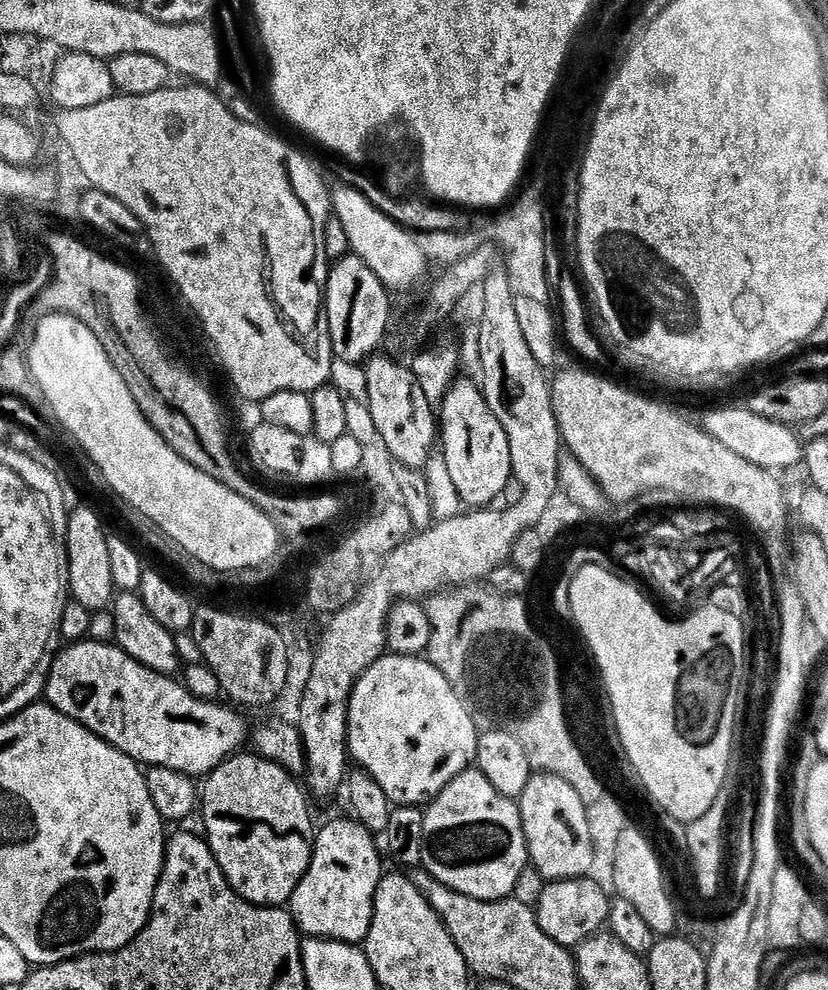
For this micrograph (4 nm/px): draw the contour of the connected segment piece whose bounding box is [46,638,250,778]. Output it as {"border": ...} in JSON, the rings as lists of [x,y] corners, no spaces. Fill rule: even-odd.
{"border":[[[87,638],[81,640],[79,643],[69,643],[64,653],[55,657],[52,669],[48,672],[48,687],[46,689],[47,703],[52,707],[59,710],[62,714],[69,716],[71,720],[78,720],[80,723],[85,724],[89,730],[91,730],[95,736],[101,736],[107,744],[114,745],[122,754],[126,754],[131,760],[136,761],[141,766],[151,766],[152,768],[169,768],[177,774],[183,774],[185,772],[188,776],[201,776],[201,778],[207,777],[214,769],[224,763],[225,760],[237,755],[241,751],[240,748],[244,744],[244,739],[249,739],[250,728],[248,732],[248,724],[235,712],[235,707],[227,708],[224,702],[212,703],[208,700],[200,700],[195,697],[194,694],[188,692],[185,685],[178,679],[173,678],[171,675],[163,672],[155,672],[150,670],[146,665],[139,664],[134,658],[130,658],[130,654],[126,654],[115,643],[109,642],[109,644],[103,644],[100,640],[94,640],[94,638]]]}

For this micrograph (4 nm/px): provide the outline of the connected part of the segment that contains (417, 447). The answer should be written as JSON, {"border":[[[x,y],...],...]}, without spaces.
{"border":[[[377,354],[371,357],[364,370],[366,370],[366,403],[371,410],[372,418],[376,424],[376,428],[382,438],[386,441],[386,446],[392,454],[393,461],[398,461],[412,469],[425,469],[432,457],[432,446],[434,440],[438,438],[438,418],[431,402],[426,398],[422,391],[416,376],[414,376],[411,367],[404,365]]]}

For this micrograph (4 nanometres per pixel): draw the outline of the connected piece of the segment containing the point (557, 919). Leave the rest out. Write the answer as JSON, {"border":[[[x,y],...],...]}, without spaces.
{"border":[[[589,876],[547,883],[536,905],[537,920],[548,937],[567,949],[579,947],[603,931],[611,912],[611,897]]]}

